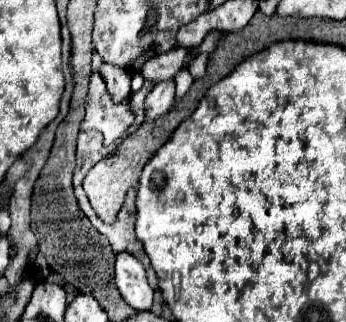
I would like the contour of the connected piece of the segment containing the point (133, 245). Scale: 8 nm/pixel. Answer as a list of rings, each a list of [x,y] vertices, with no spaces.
[[[132,192],[128,194],[128,198],[124,200],[124,206],[122,206],[122,210],[120,210],[118,220],[114,220],[112,224],[100,222],[98,216],[94,214],[94,210],[90,208],[88,200],[80,198],[78,202],[80,202],[82,212],[84,212],[84,214],[90,218],[90,222],[94,224],[94,228],[108,238],[108,242],[110,242],[110,246],[112,246],[112,250],[114,250],[116,254],[122,252],[122,250],[130,252],[132,256],[136,256],[136,258],[144,264],[146,272],[150,272],[148,256],[146,256],[142,244],[140,244],[138,238],[136,238],[136,232],[134,232],[134,222],[136,222],[136,216],[134,216],[134,214],[136,214],[136,194],[132,194]]]

